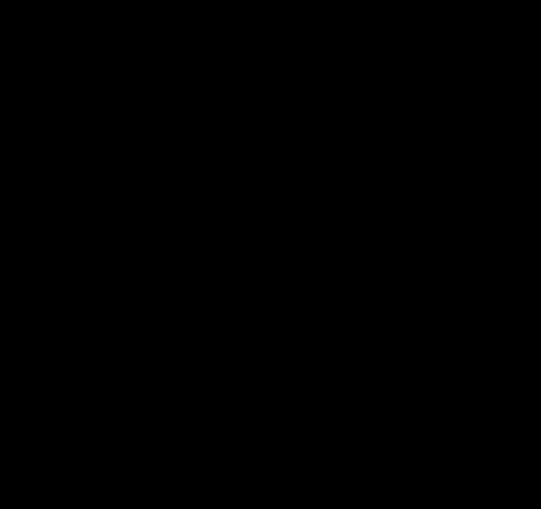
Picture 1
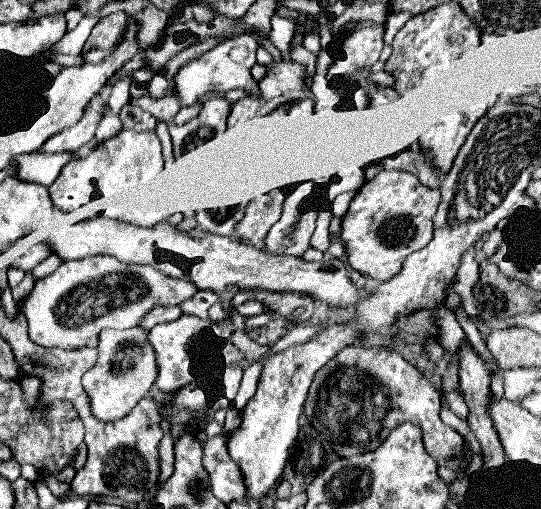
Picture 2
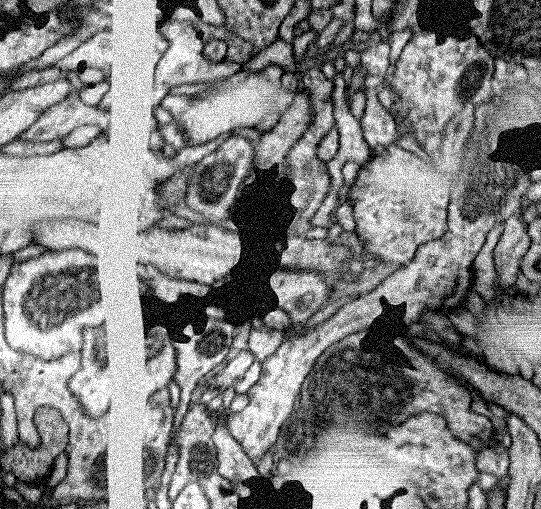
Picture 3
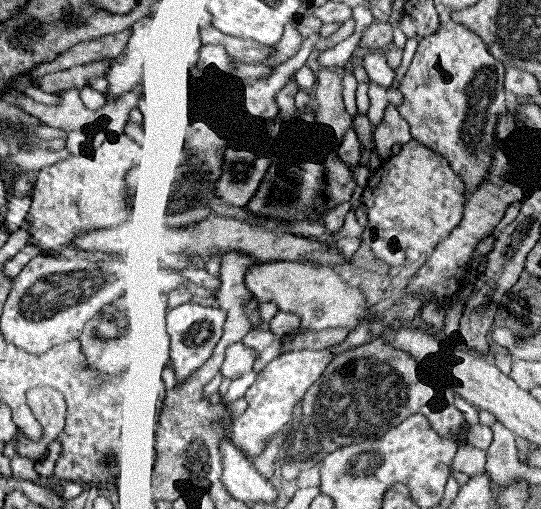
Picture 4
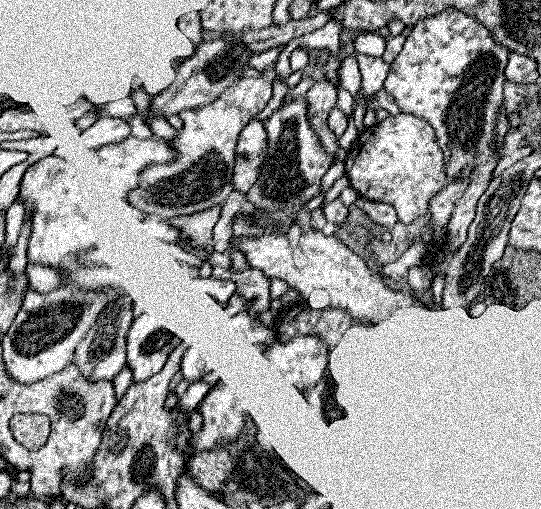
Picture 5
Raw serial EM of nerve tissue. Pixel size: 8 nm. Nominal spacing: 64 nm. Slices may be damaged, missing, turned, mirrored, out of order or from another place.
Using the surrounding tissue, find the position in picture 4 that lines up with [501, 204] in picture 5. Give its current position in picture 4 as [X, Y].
[518, 238]

